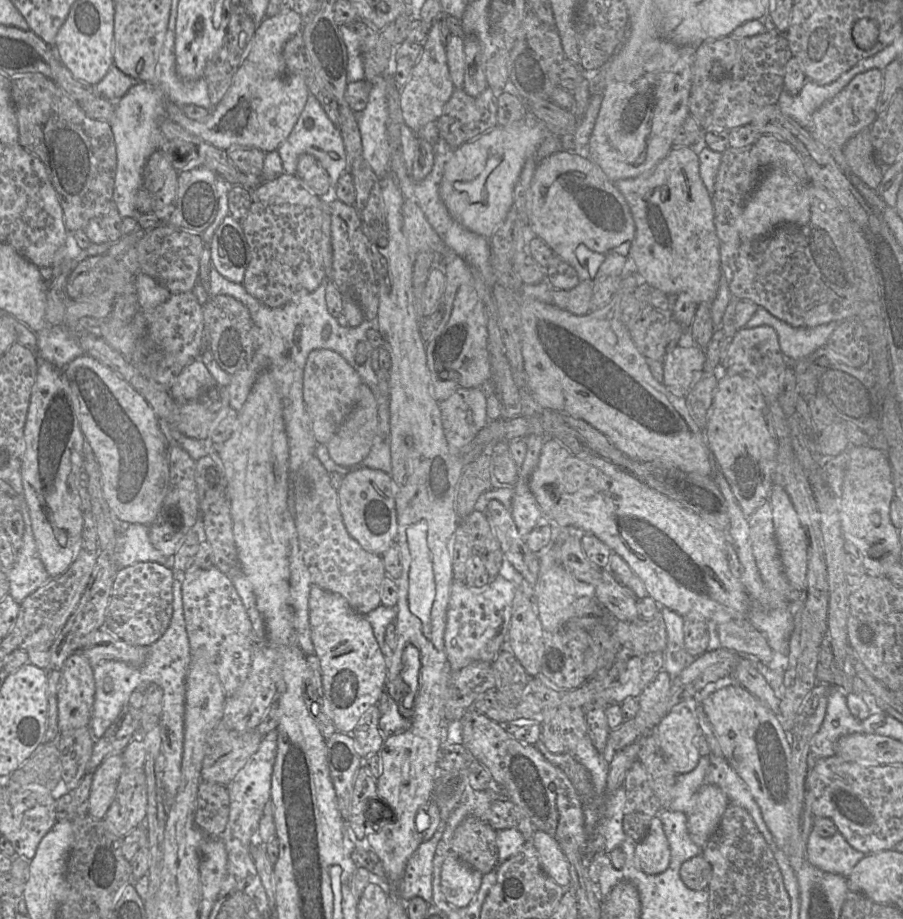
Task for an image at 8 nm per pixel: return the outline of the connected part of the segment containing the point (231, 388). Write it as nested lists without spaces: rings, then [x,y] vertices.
[[[213,266],[209,276],[210,296],[232,296],[249,309],[253,322],[253,357],[250,363],[232,375],[221,369],[207,348],[203,349],[199,359],[205,364],[217,385],[226,386],[230,406],[237,412],[245,404],[259,373],[266,369],[274,374],[284,397],[283,419],[289,445],[289,473],[295,473],[315,455],[318,445],[303,399],[304,368],[309,353],[316,349],[333,350],[340,354],[350,366],[357,369],[358,362],[355,358],[357,345],[367,341],[366,332],[369,329],[379,331],[378,319],[377,317],[372,320],[364,319],[357,327],[340,326],[327,309],[326,281],[313,292],[300,290],[285,305],[270,308],[250,295],[243,284],[227,280]]]

